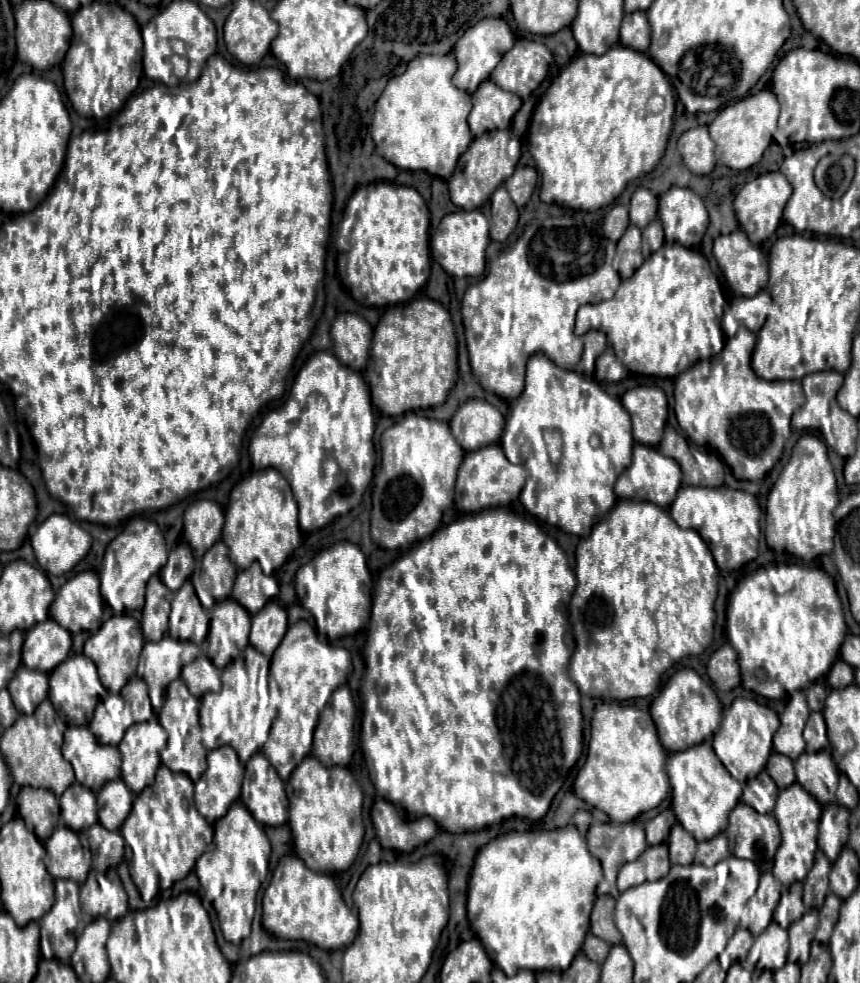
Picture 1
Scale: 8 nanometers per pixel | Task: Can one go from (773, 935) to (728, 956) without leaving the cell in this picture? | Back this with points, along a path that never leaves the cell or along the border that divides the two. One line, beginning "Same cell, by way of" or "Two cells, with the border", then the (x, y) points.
Two cells, with the border (744, 966), (743, 963), (745, 963), (745, 960), (747, 959), (748, 952), (750, 951), (754, 943), (754, 938)

